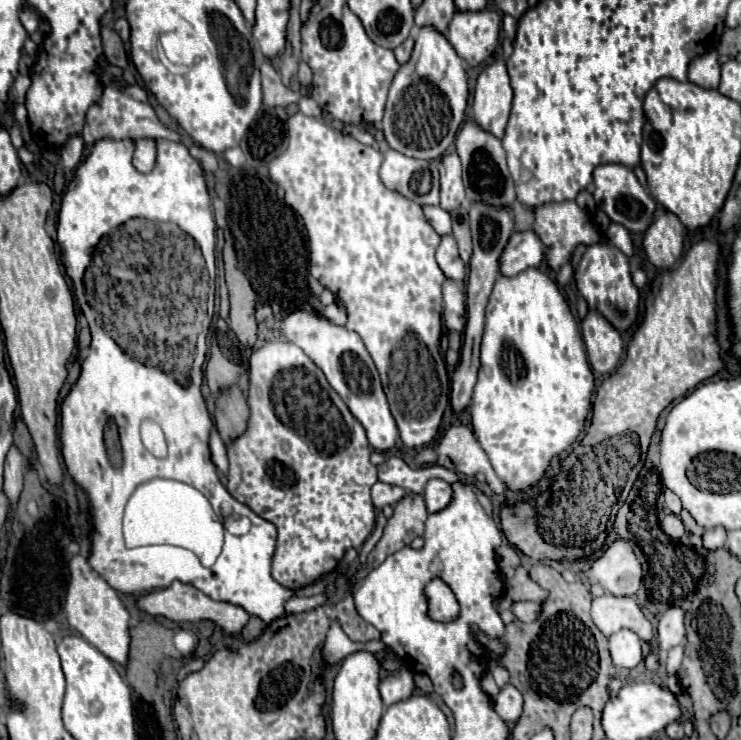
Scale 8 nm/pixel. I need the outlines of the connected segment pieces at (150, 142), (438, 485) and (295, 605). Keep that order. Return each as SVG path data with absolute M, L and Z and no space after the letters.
M138 138L134 140L134 166L140 172L150 172L156 162L156 140L154 138Z
M438 478L426 482L424 500L426 500L426 508L428 508L430 514L442 510L450 502L450 498L452 498L452 488L450 488L448 482L438 480Z
M316 594L316 596L310 596L310 598L292 596L292 598L286 602L286 612L288 612L288 614L310 612L310 610L314 610L314 608L322 606L326 600L328 600L328 596L326 596L326 594Z

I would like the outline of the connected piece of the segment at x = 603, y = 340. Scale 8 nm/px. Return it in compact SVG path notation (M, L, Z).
M588 310L586 318L582 320L582 340L586 344L588 362L594 372L608 374L618 368L624 352L624 342L620 332L604 316Z

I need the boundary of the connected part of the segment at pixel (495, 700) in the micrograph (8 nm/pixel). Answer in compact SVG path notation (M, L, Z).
M504 684L500 692L492 696L492 704L504 722L516 722L522 714L522 694L512 684Z

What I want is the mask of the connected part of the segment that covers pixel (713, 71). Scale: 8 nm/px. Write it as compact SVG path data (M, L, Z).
M706 52L692 60L688 68L688 80L702 88L718 88L720 84L720 62L716 52Z

